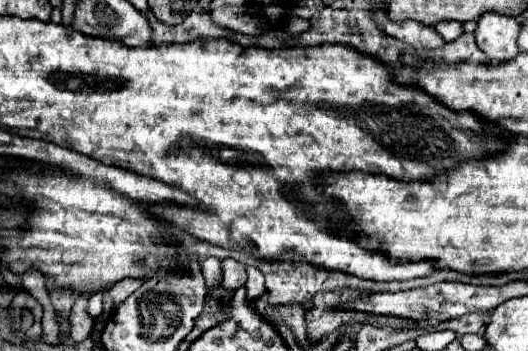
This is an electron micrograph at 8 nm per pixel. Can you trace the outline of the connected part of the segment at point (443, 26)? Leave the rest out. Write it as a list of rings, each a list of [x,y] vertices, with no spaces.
[[[442,21],[434,25],[434,31],[438,31],[440,37],[448,43],[448,41],[454,41],[458,35],[462,35],[462,25],[456,21]]]

